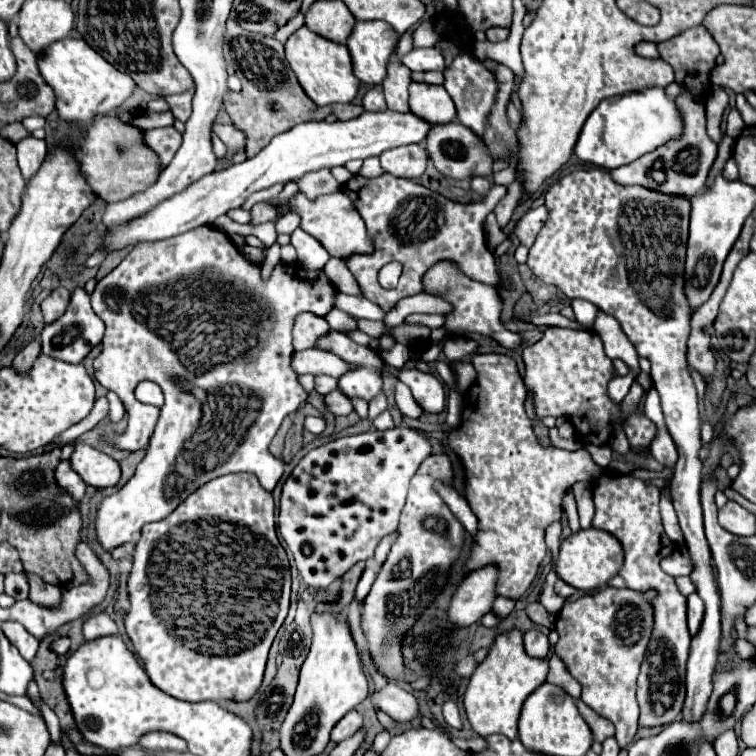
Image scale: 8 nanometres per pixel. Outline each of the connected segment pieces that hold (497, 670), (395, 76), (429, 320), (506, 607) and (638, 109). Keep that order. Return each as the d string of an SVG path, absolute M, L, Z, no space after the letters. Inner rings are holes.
M518 629L502 631L494 639L486 659L476 667L476 671L468 681L464 707L472 729L482 737L500 733L506 735L508 739L516 739L522 703L534 689L538 689L546 681L546 673L548 673L548 661L532 659L526 655L522 645L522 633Z
M396 51L392 53L388 61L388 75L382 81L386 105L390 111L402 111L408 113L408 85L410 85L410 69L406 69L398 57Z
M408 315L408 323L422 323L430 329L438 329L446 323L444 315Z
M496 597L494 603L492 603L492 613L494 613L498 619L504 619L512 609L514 609L514 601L510 601L510 599L506 599L506 597Z
M648 87L600 101L600 105L586 119L574 153L584 163L592 163L606 171L612 171L636 161L644 153L666 145L668 141L682 137L682 129L684 121L682 113L678 111L676 99L668 97L662 87Z

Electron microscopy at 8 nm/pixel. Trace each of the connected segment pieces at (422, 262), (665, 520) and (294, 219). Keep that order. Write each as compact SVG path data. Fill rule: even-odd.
M388 173L378 179L364 179L354 175L344 189L346 193L354 195L354 205L366 223L370 239L374 241L372 255L348 257L346 265L358 281L360 289L366 291L366 299L380 305L384 313L392 311L400 299L422 293L424 273L440 261L454 263L466 277L474 281L500 287L500 275L496 271L494 257L486 247L484 219L506 195L506 187L492 185L486 197L476 203L450 201L440 193L426 189L424 185ZM388 261L400 261L404 265L396 289L382 289L378 283L378 271Z
M668 485L664 487L662 491L662 501L660 501L660 517L662 517L662 525L664 525L664 531L666 535L676 543L676 545L684 545L684 535L680 531L680 525L678 525L678 519L676 519L676 511L674 507L670 505L668 501Z
M286 213L284 217L280 217L280 219L276 221L276 231L278 231L278 233L288 233L288 235L290 235L298 225L300 225L298 213Z

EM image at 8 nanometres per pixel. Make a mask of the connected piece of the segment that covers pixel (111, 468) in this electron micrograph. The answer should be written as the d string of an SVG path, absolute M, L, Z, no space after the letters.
M74 441L74 453L70 455L72 469L84 479L86 485L92 487L112 487L120 479L120 465L96 451L94 447L84 447L82 441Z

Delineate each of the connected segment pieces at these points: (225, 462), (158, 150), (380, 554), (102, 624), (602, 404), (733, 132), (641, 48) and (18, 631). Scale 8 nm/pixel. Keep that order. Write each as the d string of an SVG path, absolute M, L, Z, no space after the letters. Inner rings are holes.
M206 225L202 229L190 229L190 231L182 233L182 235L166 239L166 241L154 241L154 243L136 245L128 253L128 257L114 271L110 271L106 277L102 277L98 281L98 285L96 285L94 293L92 293L92 309L104 321L106 333L104 333L104 339L102 339L102 353L94 359L94 377L96 377L96 381L102 387L106 387L108 391L114 391L122 401L134 401L134 389L136 389L136 385L140 381L158 383L162 393L164 393L164 397L166 397L166 403L164 403L164 407L160 411L160 417L158 417L158 425L156 425L154 435L150 439L148 453L146 453L144 461L138 465L136 475L118 493L102 499L102 503L98 505L96 539L98 539L98 543L102 545L104 551L112 551L112 549L116 549L116 547L120 547L124 543L130 543L134 533L138 533L146 523L154 523L154 521L164 519L168 513L172 513L174 507L178 507L198 487L202 487L206 481L212 481L216 477L220 477L220 475L228 475L232 471L252 471L252 473L256 473L256 477L260 479L260 485L266 491L274 491L276 483L280 481L280 477L284 473L284 463L280 459L276 459L268 451L268 445L270 445L272 437L276 435L276 431L280 429L280 423L284 421L284 417L294 413L300 407L300 403L306 401L306 397L308 397L304 387L298 383L298 373L292 369L292 355L294 355L292 327L294 327L294 319L300 313L314 313L318 317L326 317L336 307L334 305L334 297L336 297L336 289L330 283L330 279L326 277L324 269L308 271L300 263L292 263L292 265L278 263L274 267L272 275L268 279L262 279L258 263L248 261L242 255L242 251L236 249L236 245L228 237L224 237L222 231L218 231L214 227L206 227ZM196 389L202 389L204 395L210 395L210 411L204 411L202 403L194 397Z
M160 127L142 131L142 141L158 155L160 169L166 169L166 165L172 161L174 153L182 145L182 135L174 127Z
M388 535L388 537L384 537L384 539L378 543L376 553L374 553L374 557L372 557L372 561L374 561L376 569L380 569L380 567L382 567L382 563L386 561L386 555L388 555L388 551L390 551L392 541L394 541L394 535Z
M106 613L90 615L90 617L86 617L86 621L82 625L82 635L84 635L86 641L90 641L94 637L110 635L110 633L118 633L118 627Z
M548 327L540 341L536 341L534 345L528 345L522 351L522 357L526 363L524 385L526 385L526 391L532 395L534 413L538 417L540 417L540 413L552 415L552 417L566 417L576 427L576 437L584 439L584 443L594 443L594 445L608 443L608 437L620 425L620 405L614 405L606 393L606 385L614 377L612 375L614 369L612 369L612 361L604 353L600 337L592 331L572 331L572 329L562 329L562 327Z
M732 109L732 111L730 111L730 115L728 115L726 135L728 135L728 137L732 137L732 139L736 139L736 137L742 133L742 129L744 129L744 121L742 121L742 117L740 117L740 113L738 113L736 109Z
M646 41L636 47L636 53L642 55L642 57L648 57L648 59L658 59L660 57L656 43L646 43Z
M4 621L2 623L2 631L4 635L10 639L10 643L20 651L20 655L26 659L26 661L32 661L36 651L38 651L38 639L32 637L20 623L16 621Z

